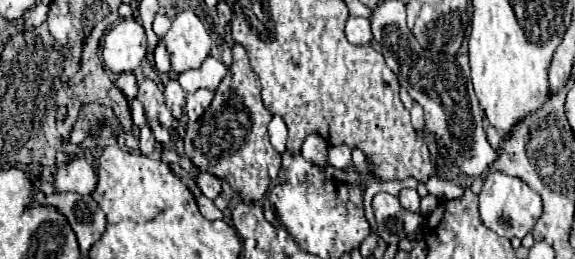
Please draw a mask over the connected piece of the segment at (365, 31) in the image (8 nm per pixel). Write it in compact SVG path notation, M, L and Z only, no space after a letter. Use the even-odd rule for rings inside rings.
M350 16L346 22L346 36L350 44L370 44L372 42L370 22L366 18Z

